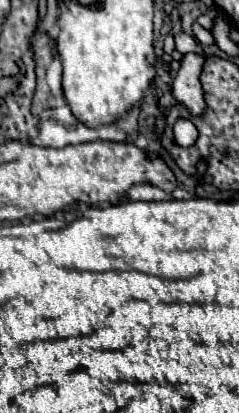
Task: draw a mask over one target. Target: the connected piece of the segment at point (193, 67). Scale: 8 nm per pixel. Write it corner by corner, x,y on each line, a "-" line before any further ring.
187,53
181,61
181,69
173,81
173,95
179,103
187,105
193,115
201,115
205,111
203,89
201,89
201,69
203,57
199,53

